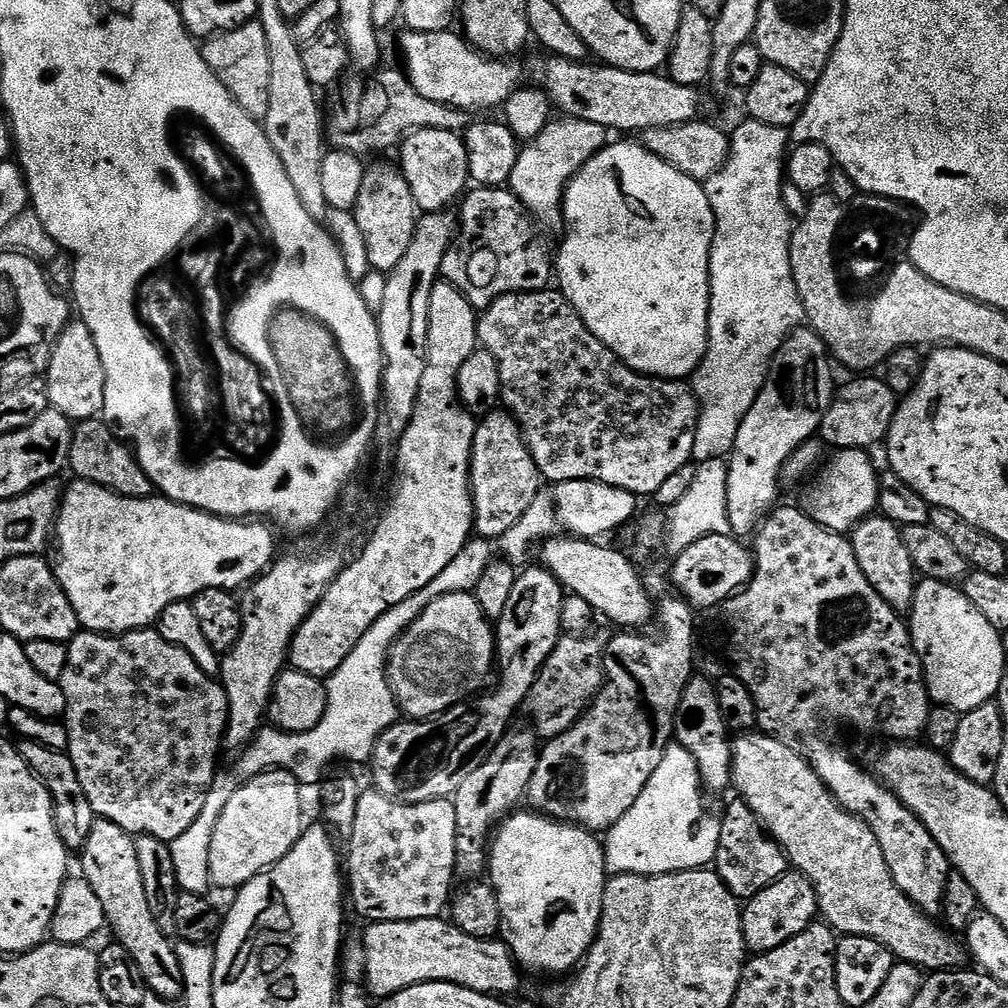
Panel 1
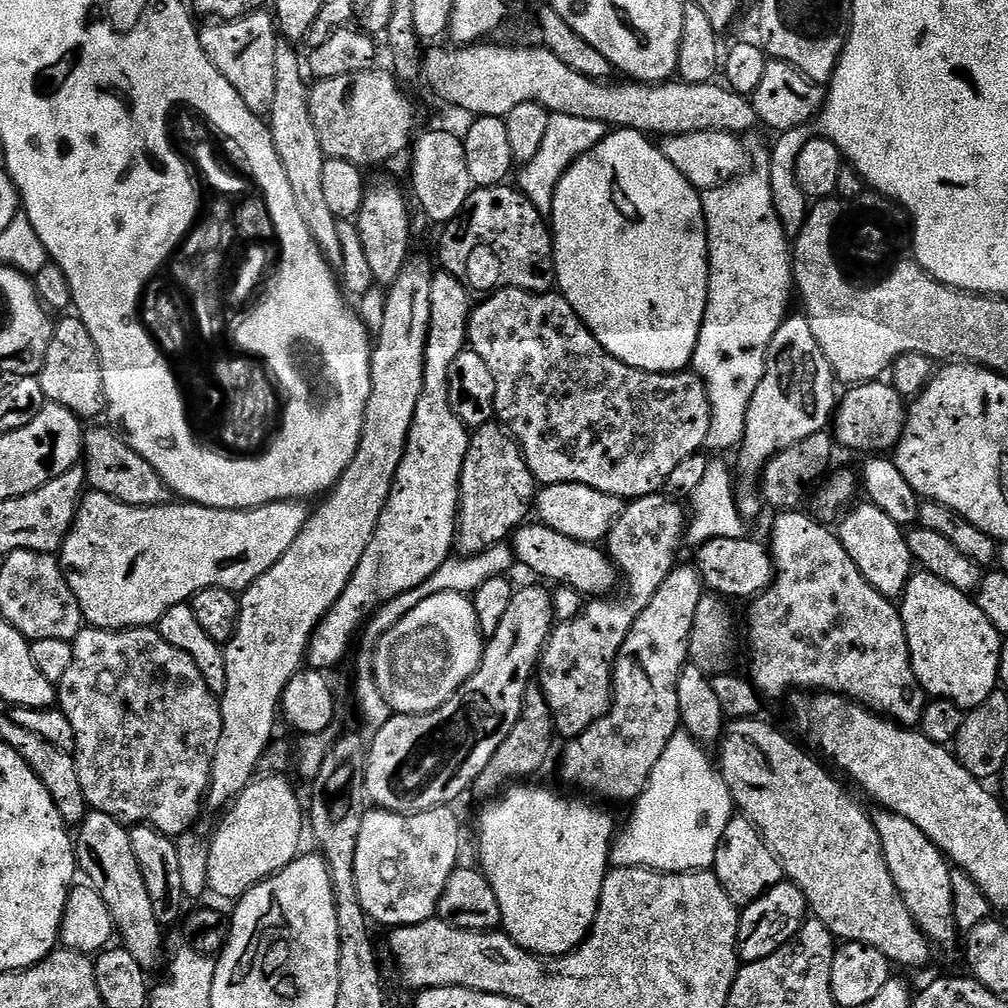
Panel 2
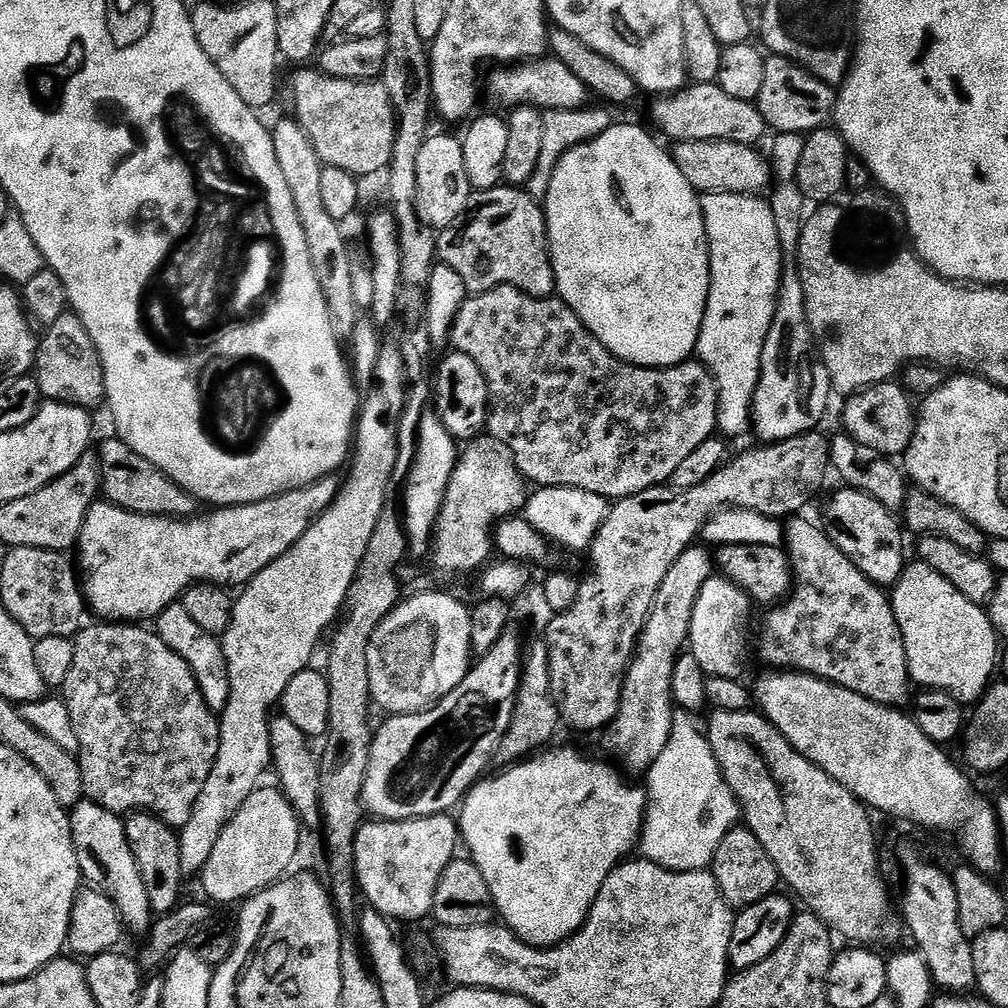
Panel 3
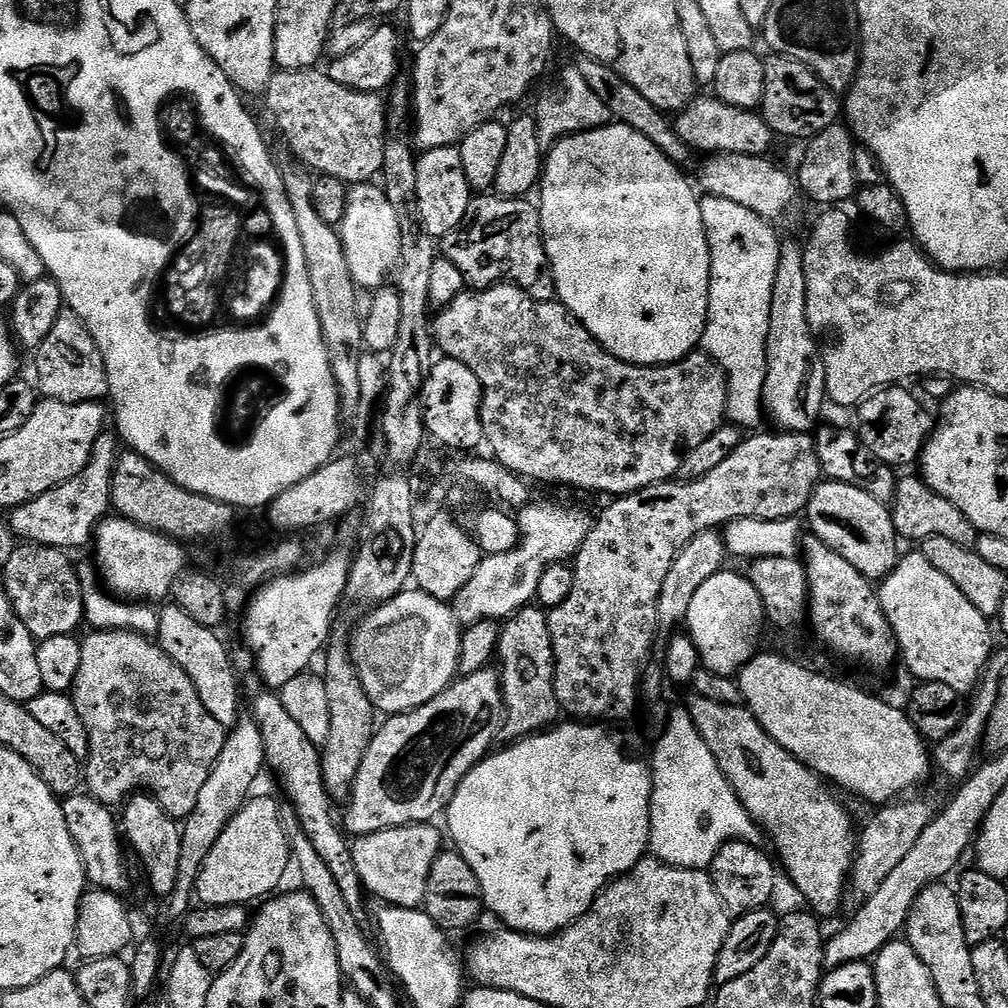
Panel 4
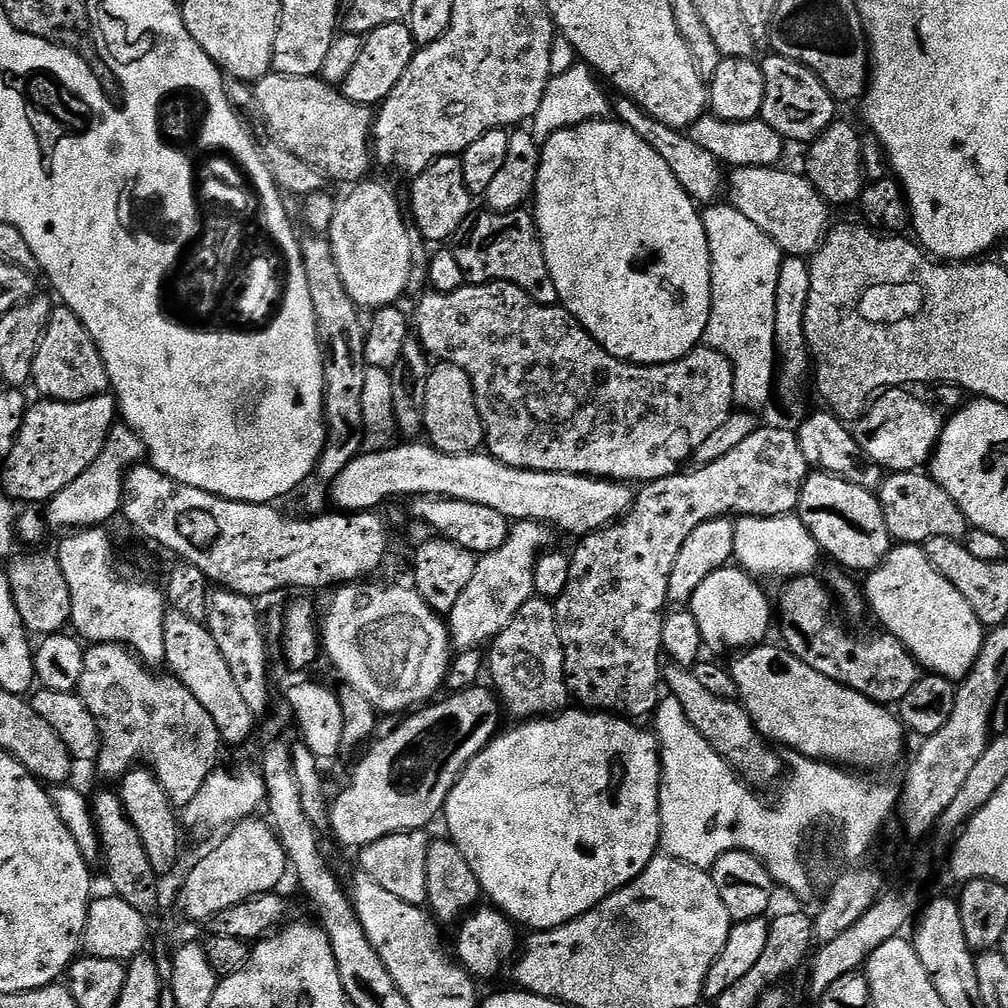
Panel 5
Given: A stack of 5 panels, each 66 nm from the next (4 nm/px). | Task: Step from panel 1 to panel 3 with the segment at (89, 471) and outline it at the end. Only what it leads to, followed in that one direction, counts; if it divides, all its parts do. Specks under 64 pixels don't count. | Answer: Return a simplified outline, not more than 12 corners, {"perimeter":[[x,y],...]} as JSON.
{"perimeter":[[119,438],[98,448],[109,504],[197,515],[198,501]]}

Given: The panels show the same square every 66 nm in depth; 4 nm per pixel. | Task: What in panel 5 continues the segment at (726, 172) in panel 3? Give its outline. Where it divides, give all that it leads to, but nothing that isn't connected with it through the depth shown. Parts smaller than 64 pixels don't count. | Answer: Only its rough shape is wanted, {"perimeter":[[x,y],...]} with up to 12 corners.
{"perimeter":[[734,168],[732,207],[781,252],[811,257],[830,206],[807,175]]}

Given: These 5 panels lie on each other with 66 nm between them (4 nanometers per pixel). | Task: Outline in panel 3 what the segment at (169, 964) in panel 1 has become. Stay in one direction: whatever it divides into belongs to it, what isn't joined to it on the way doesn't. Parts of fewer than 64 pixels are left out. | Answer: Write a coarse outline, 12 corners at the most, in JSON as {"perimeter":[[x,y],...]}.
{"perimeter":[[87,798],[70,819],[81,877],[143,937],[154,913],[124,820]]}

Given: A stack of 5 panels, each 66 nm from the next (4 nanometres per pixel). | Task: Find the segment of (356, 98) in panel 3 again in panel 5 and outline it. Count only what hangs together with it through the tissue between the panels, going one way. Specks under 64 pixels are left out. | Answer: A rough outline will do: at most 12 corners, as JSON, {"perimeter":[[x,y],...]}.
{"perimeter":[[271,71],[269,134],[329,181],[374,164],[374,112],[320,76]]}

